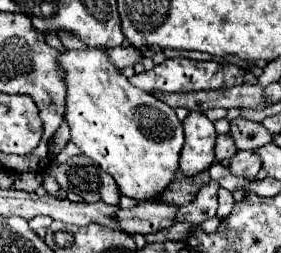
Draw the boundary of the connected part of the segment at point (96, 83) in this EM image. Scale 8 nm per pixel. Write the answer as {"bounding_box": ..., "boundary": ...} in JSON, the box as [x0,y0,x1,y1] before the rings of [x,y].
{"bounding_box":[59,50,183,202],"boundary":[[[67,50],[61,54],[59,64],[65,70],[65,120],[69,122],[73,144],[115,178],[123,196],[137,202],[157,200],[179,170],[183,128],[175,110],[131,86],[129,80],[109,64],[107,54],[101,50]]]}

